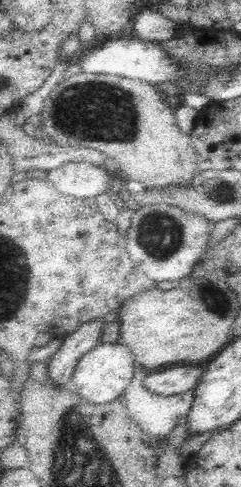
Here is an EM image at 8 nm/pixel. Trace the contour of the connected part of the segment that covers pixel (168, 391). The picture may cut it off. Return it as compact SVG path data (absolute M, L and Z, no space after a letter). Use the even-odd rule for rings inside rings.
M206 364L172 365L148 371L144 385L153 394L173 396L195 389L205 370Z

